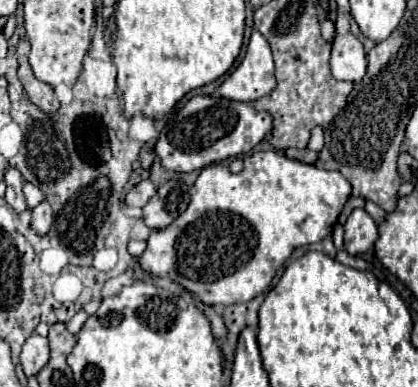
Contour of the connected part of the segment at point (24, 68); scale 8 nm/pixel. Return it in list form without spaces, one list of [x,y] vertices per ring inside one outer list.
[[[25,37],[19,39],[19,45],[17,45],[17,57],[19,57],[19,79],[29,95],[29,99],[45,113],[55,113],[59,109],[59,99],[55,97],[53,93],[53,87],[47,85],[45,81],[39,81],[35,75],[33,75],[33,69],[27,61],[27,55],[29,55],[29,41]]]

